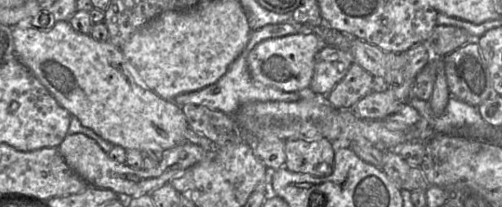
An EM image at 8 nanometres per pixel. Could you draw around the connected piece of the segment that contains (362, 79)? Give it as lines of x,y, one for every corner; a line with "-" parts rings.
353,62
344,78
326,95
327,101
337,109
352,109
355,104
373,92
374,77

